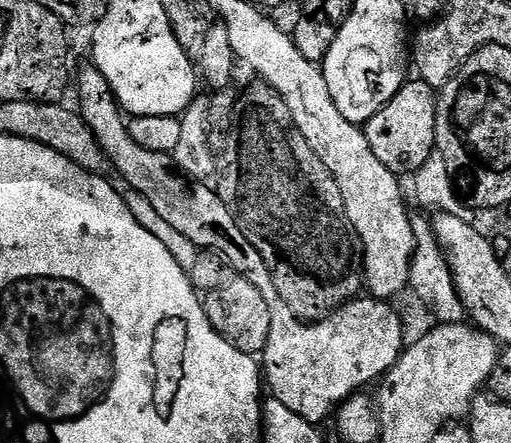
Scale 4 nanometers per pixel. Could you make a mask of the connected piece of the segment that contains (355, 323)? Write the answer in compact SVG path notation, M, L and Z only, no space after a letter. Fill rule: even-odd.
M86 62L76 72L76 80L77 76L80 114L110 159L113 171L118 171L126 179L125 187L148 198L156 214L160 214L172 230L180 230L180 234L184 234L184 238L191 240L199 250L218 253L237 275L252 282L252 286L264 294L264 302L268 302L270 311L270 333L260 360L264 365L264 384L273 399L284 402L292 414L300 414L300 418L318 426L321 420L329 416L331 419L342 401L361 393L365 384L373 385L389 372L404 351L402 320L396 309L389 308L391 305L384 300L355 298L321 320L299 320L276 294L264 258L260 258L252 242L248 242L240 231L217 191L209 183L191 180L175 171L173 155L144 150L144 146L133 140L126 129L120 105L114 99L114 92L93 63Z

